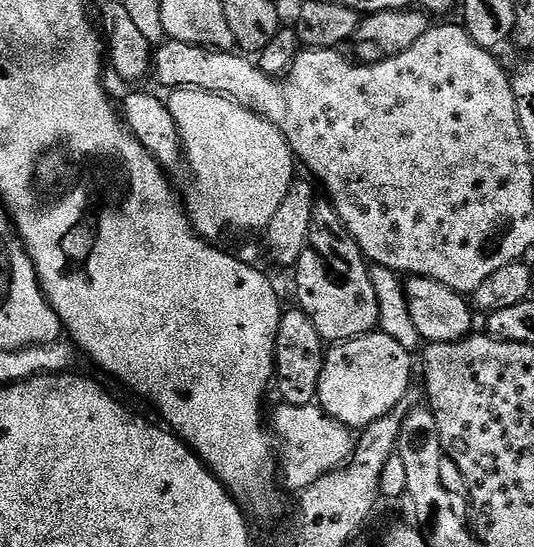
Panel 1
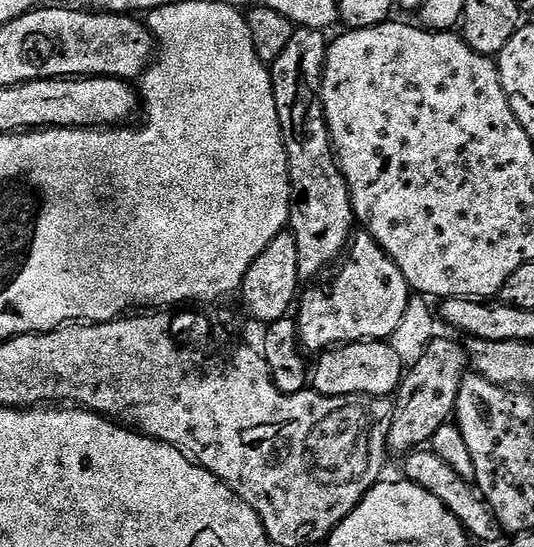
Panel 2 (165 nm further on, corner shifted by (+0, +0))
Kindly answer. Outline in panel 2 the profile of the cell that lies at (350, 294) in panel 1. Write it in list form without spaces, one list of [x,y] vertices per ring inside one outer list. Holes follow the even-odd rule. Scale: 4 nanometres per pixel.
[[[297,27],[286,50],[270,65],[274,106],[278,106],[292,187],[290,231],[298,246],[298,274],[304,282],[314,279],[327,264],[335,265],[341,259],[354,235],[352,224],[357,223],[348,183],[332,149],[332,135],[328,133],[320,97],[330,43],[329,37],[324,36],[327,35],[319,28]]]

